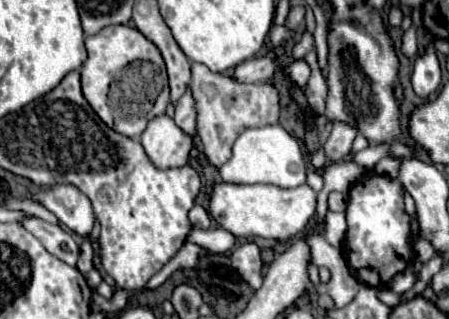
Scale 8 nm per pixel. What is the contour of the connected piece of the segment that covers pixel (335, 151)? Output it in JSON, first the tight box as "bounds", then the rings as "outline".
{"bounds":[325,122,359,162],"outline":[[[335,122],[333,130],[331,130],[331,136],[325,142],[325,156],[327,156],[327,160],[337,162],[345,154],[349,154],[351,144],[353,144],[353,140],[355,140],[357,134],[359,132],[357,132],[355,126],[351,126],[347,122]]]}

